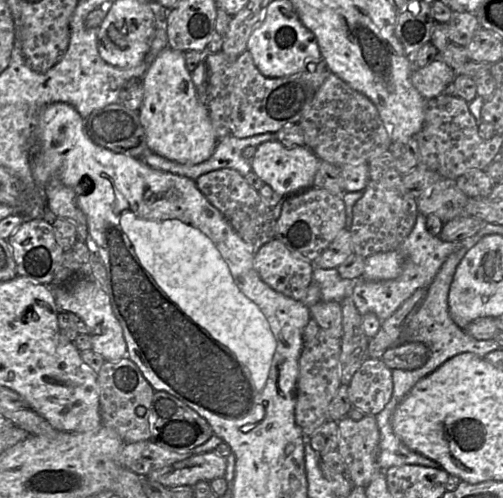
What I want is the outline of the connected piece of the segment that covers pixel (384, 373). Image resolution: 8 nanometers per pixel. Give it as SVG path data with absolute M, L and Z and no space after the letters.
M367 357L348 384L348 397L366 415L376 415L393 392L392 369L380 357Z

